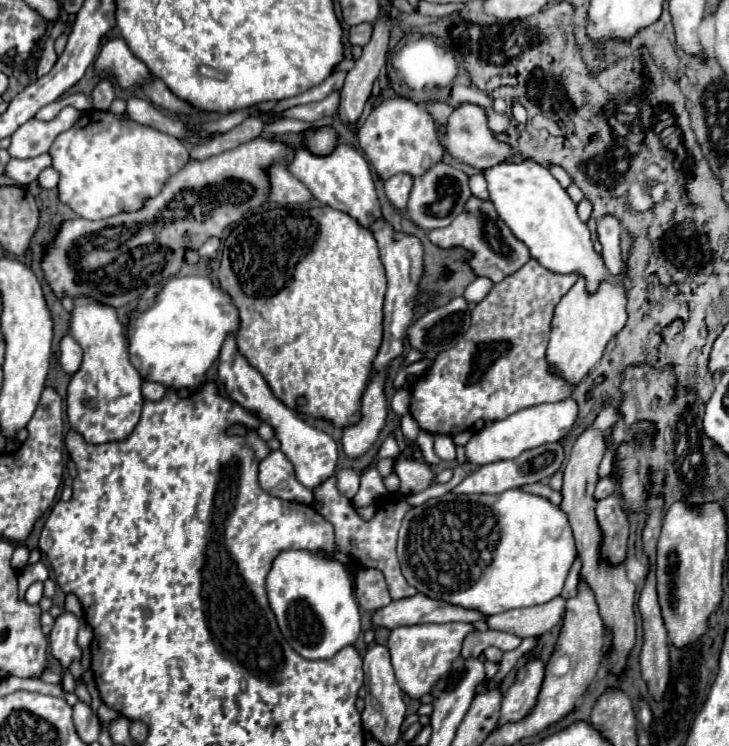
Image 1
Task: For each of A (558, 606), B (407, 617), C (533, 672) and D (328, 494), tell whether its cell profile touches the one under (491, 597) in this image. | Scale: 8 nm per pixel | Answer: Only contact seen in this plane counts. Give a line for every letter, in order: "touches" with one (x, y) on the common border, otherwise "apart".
A: touches (524, 606)
B: touches (452, 603)
C: apart
D: touches (397, 555)

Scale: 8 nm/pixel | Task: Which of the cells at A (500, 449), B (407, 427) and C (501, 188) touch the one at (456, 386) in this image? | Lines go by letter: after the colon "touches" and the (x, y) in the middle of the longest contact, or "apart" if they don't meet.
A: touches (527, 408)
B: touches (416, 420)
C: touches (553, 271)

